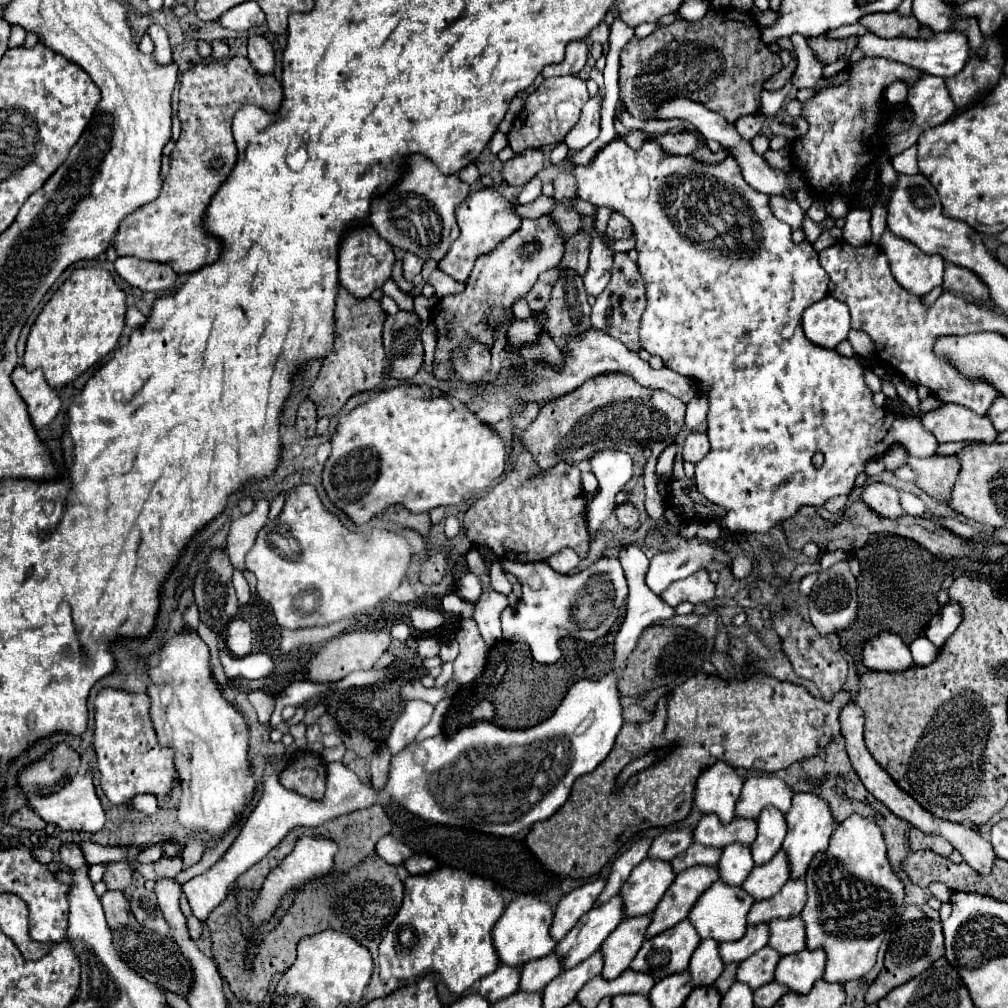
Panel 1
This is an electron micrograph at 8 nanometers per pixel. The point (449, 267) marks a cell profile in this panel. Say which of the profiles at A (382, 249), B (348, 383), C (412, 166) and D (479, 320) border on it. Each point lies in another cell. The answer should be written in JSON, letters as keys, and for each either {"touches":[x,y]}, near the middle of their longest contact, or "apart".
{"A":"apart","B":"apart","C":{"touches":[457,225]},"D":{"touches":[492,248]}}

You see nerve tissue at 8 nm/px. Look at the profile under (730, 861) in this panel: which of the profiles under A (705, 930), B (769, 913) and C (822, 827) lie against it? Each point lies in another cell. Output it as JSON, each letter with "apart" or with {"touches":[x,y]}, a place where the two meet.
{"A":{"touches":[729,884]},"B":"apart","C":"apart"}

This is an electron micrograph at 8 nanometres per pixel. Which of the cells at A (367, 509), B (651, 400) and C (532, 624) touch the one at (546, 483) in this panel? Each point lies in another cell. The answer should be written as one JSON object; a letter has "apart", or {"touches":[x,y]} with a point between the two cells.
{"A":{"touches":[491,486]},"B":{"touches":[548,467]},"C":{"touches":[522,561]}}

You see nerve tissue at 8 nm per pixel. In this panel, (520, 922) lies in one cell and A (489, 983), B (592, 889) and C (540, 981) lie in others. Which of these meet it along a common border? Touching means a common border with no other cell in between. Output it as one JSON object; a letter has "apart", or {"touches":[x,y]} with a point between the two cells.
{"A":{"touches":[509,966]},"B":{"touches":[550,927]},"C":{"touches":[536,959]}}

